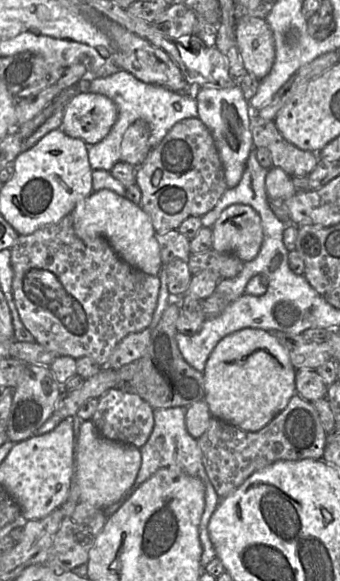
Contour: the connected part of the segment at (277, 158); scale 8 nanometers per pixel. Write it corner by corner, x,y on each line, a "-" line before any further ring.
253,114
250,129
254,147
268,149
272,165
281,168
291,177
308,176
318,164
318,153
301,150
288,142
279,132
274,120

